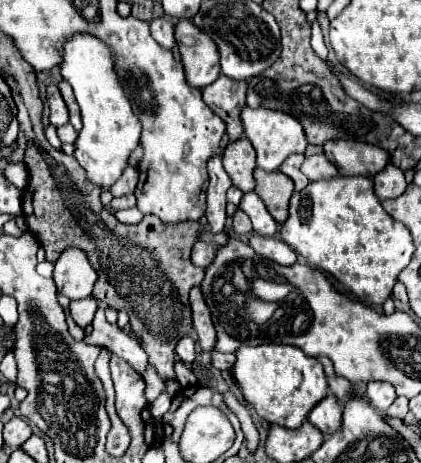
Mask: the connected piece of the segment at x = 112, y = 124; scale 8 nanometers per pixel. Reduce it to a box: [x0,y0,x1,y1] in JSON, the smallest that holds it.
[60,34,140,190]

